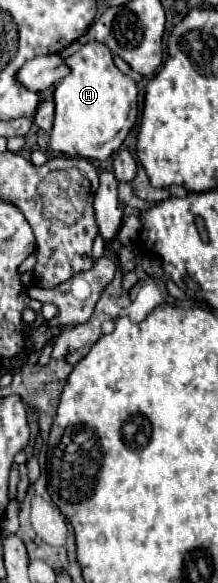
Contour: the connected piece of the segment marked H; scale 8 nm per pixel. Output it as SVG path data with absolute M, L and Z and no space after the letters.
M88 42L82 50L66 58L66 62L70 74L54 90L56 120L50 132L50 148L66 156L106 160L120 150L124 138L136 124L136 82L116 68L108 46L100 42Z

